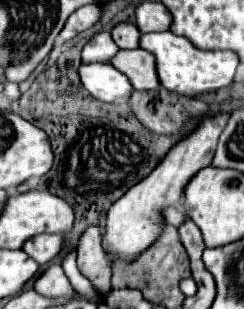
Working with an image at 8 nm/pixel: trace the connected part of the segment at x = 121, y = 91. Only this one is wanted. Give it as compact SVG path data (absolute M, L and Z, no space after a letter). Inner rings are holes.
M82 63L78 69L84 89L104 103L126 101L132 93L128 79L110 63Z

